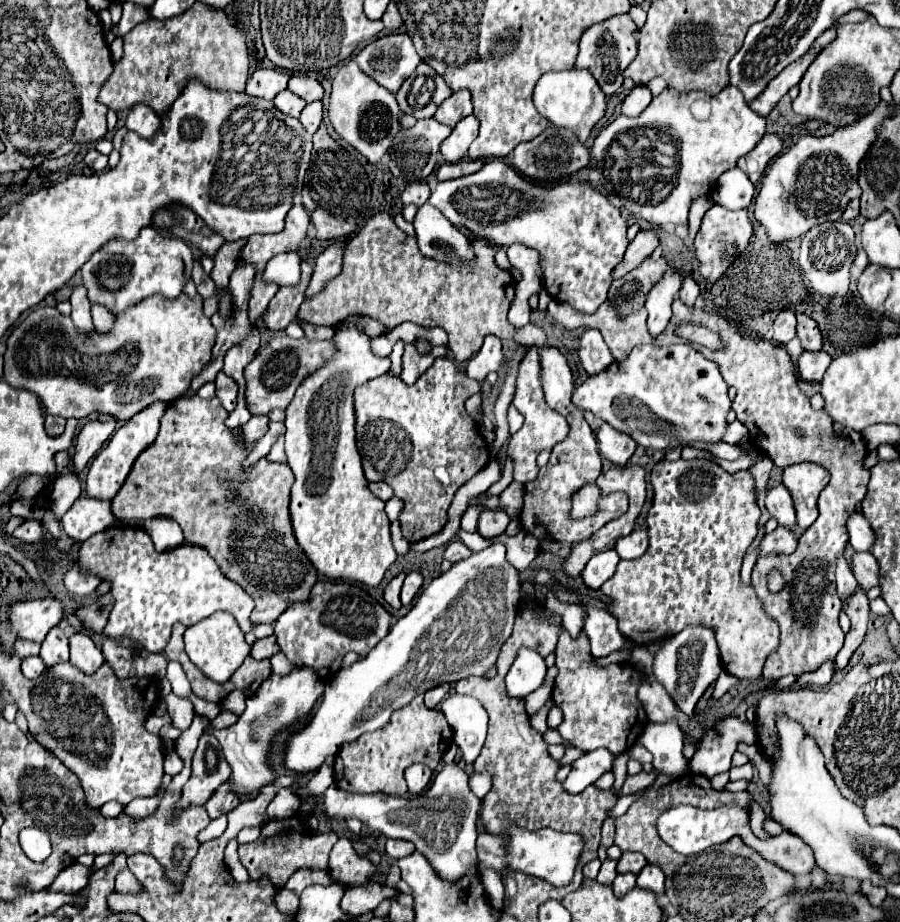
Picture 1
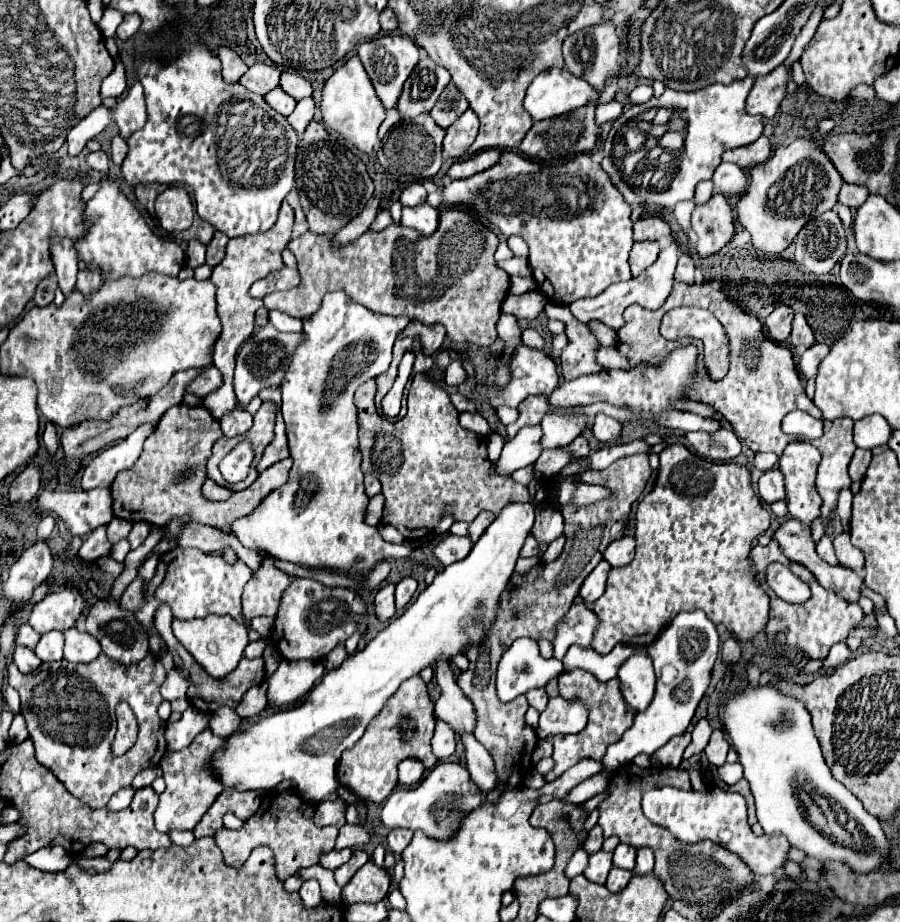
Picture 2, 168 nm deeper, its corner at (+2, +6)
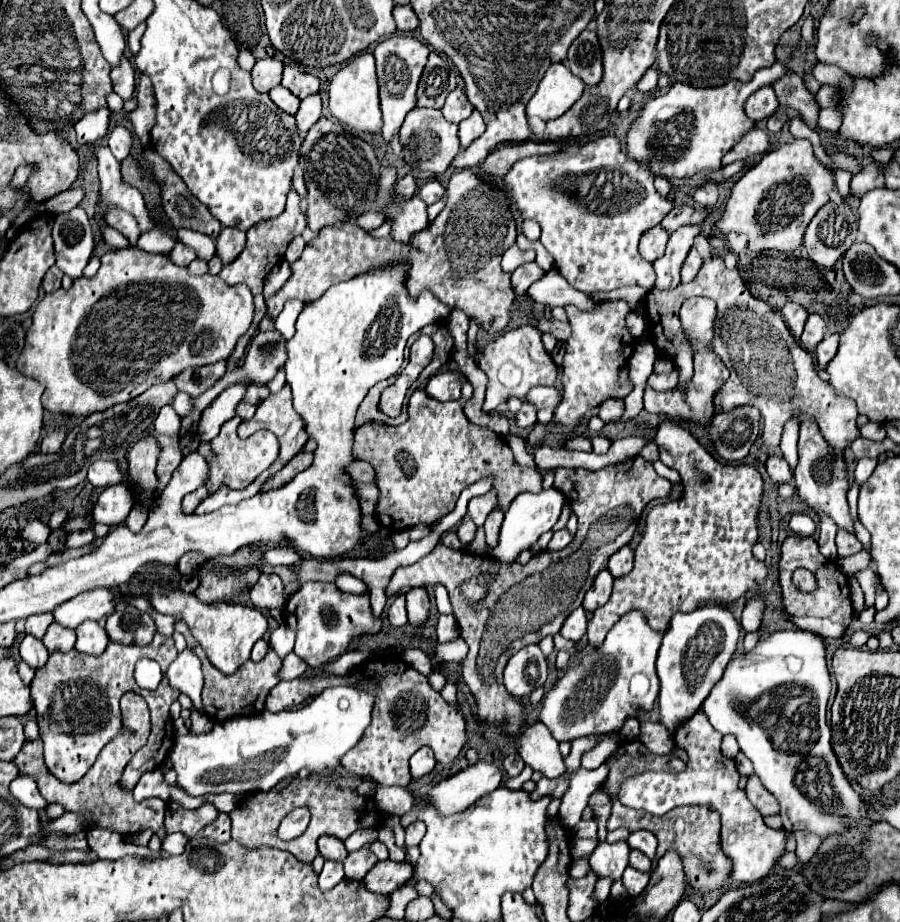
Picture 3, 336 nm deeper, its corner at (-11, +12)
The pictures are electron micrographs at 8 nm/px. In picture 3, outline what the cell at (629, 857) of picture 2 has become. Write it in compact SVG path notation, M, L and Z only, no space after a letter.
M632 849L632 851L630 851L630 867L638 869L638 871L650 871L652 861L650 861L642 851Z

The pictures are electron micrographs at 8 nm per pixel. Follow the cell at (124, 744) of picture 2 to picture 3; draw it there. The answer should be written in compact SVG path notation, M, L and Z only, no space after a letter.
M130 691L124 693L120 699L120 709L122 709L122 719L124 719L124 727L134 731L130 733L122 733L118 737L114 737L98 755L98 761L90 767L90 771L86 773L80 781L76 783L64 783L58 777L54 777L44 763L44 755L42 755L42 741L26 741L22 751L18 753L18 757L14 759L20 775L28 775L38 783L38 789L42 793L42 797L48 803L58 803L64 807L66 813L78 813L84 819L90 819L92 823L96 823L96 827L100 829L108 829L108 831L116 831L120 835L134 835L138 831L144 829L152 829L156 837L164 839L166 837L166 829L164 829L164 809L166 809L166 801L162 801L160 797L152 797L146 799L142 803L136 803L132 799L130 791L120 789L120 778L126 764L133 755L148 741L150 735L150 715L148 715L148 705L146 701Z

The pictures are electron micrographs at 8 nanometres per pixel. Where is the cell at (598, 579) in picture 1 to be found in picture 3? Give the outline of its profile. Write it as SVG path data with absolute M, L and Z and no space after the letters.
M608 569L600 571L598 577L596 577L596 581L592 583L592 587L588 589L588 593L586 593L586 597L584 597L582 607L584 607L586 611L594 611L594 609L602 607L604 603L608 603L610 595L612 595L612 583L614 583L612 573L610 573Z

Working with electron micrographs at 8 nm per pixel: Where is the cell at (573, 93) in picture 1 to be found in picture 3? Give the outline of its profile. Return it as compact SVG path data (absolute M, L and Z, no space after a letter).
M554 63L550 65L536 93L528 101L526 115L528 117L536 115L544 121L556 119L582 97L584 87L586 87L584 81L572 75L572 71L564 63Z

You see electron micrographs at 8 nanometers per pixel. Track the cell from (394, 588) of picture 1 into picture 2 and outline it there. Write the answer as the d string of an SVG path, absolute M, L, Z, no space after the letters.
M387 583L375 595L375 617L379 621L383 621L383 623L395 617L395 599L393 599L393 593L395 593L395 585Z

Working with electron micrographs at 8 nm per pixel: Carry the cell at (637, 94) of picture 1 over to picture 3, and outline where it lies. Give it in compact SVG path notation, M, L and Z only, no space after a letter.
M652 67L652 69L646 71L646 75L642 77L642 81L636 85L636 89L648 93L648 91L654 91L656 87L658 87L658 71L656 71L656 67Z

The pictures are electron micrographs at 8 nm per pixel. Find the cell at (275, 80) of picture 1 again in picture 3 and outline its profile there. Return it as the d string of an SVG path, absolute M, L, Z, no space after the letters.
M270 57L256 61L256 65L252 69L254 89L258 89L260 93L268 93L272 87L280 85L282 71L284 71L282 61L276 61L276 59L270 59Z

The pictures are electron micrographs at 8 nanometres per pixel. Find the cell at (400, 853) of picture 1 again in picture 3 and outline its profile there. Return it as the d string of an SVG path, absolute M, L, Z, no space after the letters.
M414 821L414 823L410 823L410 825L406 827L406 847L418 845L418 841L422 841L424 833L426 833L424 821Z

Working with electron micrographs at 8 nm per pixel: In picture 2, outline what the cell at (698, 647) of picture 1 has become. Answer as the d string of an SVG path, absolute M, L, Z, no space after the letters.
M683 611L647 647L647 653L653 659L653 667L657 675L655 697L643 713L635 715L631 729L627 729L617 743L609 745L605 757L601 759L603 771L617 769L639 753L647 753L647 755L655 753L671 737L681 735L689 727L693 713L709 687L711 669L719 653L716 625L707 619L703 611Z

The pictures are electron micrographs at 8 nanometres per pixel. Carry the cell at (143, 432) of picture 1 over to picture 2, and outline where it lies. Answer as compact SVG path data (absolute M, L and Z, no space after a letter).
M145 423L141 427L137 427L127 439L121 439L119 443L115 443L113 447L103 449L83 471L81 477L81 487L87 489L95 489L95 487L111 487L115 475L127 467L131 467L141 449L145 439L155 431L153 423Z

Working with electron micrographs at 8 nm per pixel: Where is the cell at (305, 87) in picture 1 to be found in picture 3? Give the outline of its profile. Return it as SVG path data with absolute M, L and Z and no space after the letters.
M290 65L284 67L284 77L282 77L282 85L286 89L290 89L296 97L304 99L312 93L318 93L320 89L320 79L316 75L310 75L310 73L302 73Z

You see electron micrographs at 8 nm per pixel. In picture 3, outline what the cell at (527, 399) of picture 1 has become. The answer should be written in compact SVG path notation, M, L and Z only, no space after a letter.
M524 403L522 409L518 411L516 415L516 425L520 427L530 427L536 423L536 413L538 413L538 407L532 405L532 403Z

